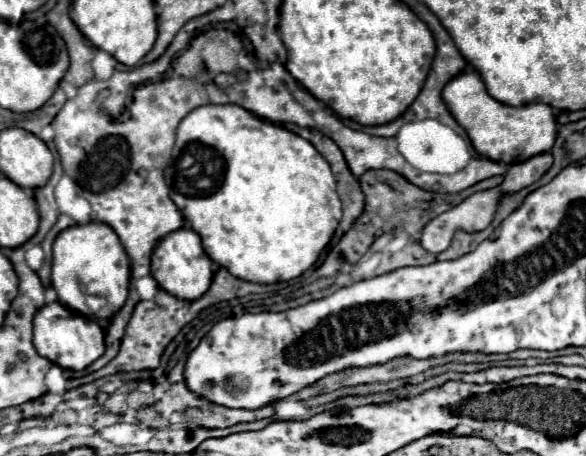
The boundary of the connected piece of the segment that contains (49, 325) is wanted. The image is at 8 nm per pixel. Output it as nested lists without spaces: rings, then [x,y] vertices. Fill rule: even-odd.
[[[60,302],[46,304],[44,308],[40,308],[36,312],[34,346],[40,356],[44,356],[50,362],[58,364],[60,368],[68,368],[68,370],[84,370],[94,360],[98,360],[106,350],[104,330],[92,318],[82,318],[74,310],[62,306]]]

